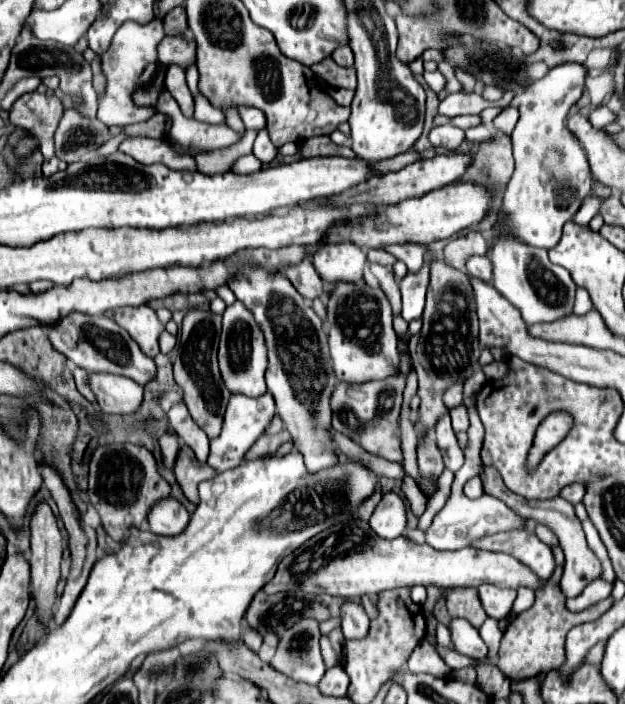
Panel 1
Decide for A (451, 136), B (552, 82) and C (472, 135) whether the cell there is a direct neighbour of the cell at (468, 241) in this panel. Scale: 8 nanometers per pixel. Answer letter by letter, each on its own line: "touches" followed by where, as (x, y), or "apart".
A: apart
B: touches (487, 244)
C: apart

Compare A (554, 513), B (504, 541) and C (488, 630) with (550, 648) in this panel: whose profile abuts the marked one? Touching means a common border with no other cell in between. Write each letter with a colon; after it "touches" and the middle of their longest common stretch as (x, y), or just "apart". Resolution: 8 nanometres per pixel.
A: touches (559, 583)
B: touches (551, 574)
C: touches (499, 646)

